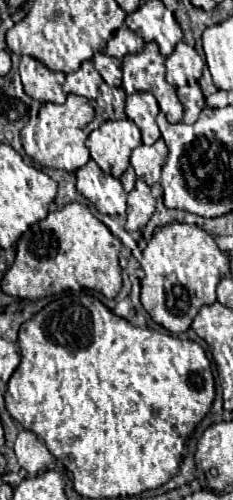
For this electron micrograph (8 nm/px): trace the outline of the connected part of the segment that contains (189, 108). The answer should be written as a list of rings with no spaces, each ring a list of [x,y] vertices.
[[[178,42],[172,56],[166,58],[166,80],[176,86],[178,98],[184,104],[184,122],[194,124],[198,114],[204,108],[204,96],[198,86],[198,78],[202,76],[204,60],[194,47],[186,42]]]

